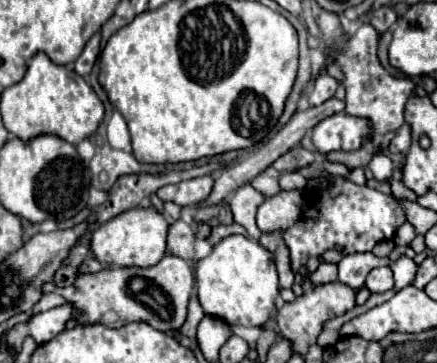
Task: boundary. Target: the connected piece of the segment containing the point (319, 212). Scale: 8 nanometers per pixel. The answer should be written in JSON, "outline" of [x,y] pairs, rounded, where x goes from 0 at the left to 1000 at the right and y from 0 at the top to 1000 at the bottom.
{"outline":[[[764,485],[755,512],[709,529],[691,601],[668,628],[650,634],[668,749],[686,749],[705,727],[705,711],[732,711],[746,689],[760,683],[778,683],[783,700],[851,694],[865,667],[897,661],[924,612],[924,579],[897,534],[879,534],[838,507],[819,512],[792,485]]]}

